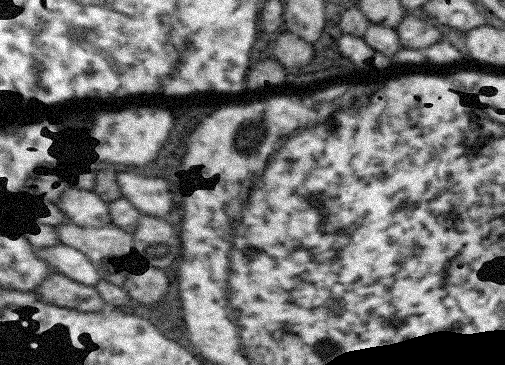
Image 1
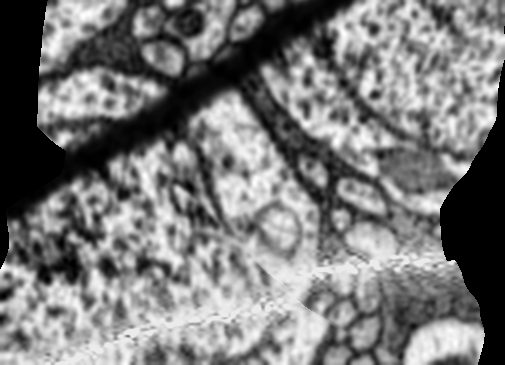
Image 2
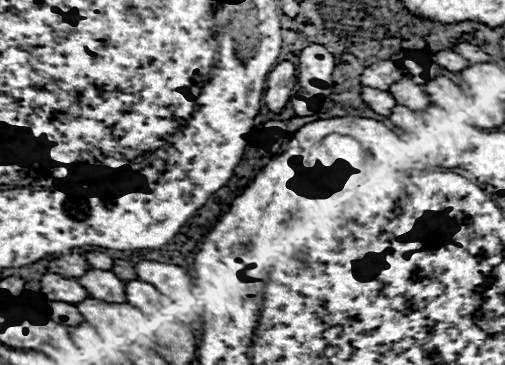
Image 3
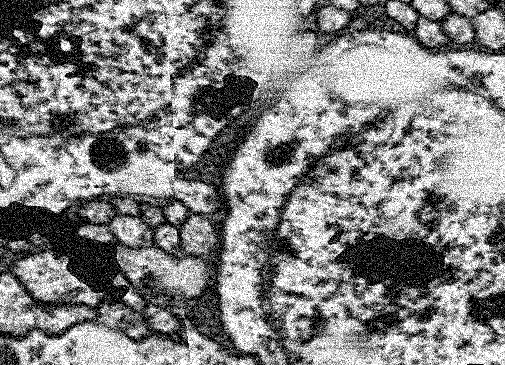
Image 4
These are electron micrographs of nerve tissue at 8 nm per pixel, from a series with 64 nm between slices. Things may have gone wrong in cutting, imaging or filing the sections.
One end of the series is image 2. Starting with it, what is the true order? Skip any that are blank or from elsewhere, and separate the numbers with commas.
2, 3, 4, 1

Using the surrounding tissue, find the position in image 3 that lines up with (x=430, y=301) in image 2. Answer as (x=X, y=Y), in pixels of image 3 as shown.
(x=377, y=14)

